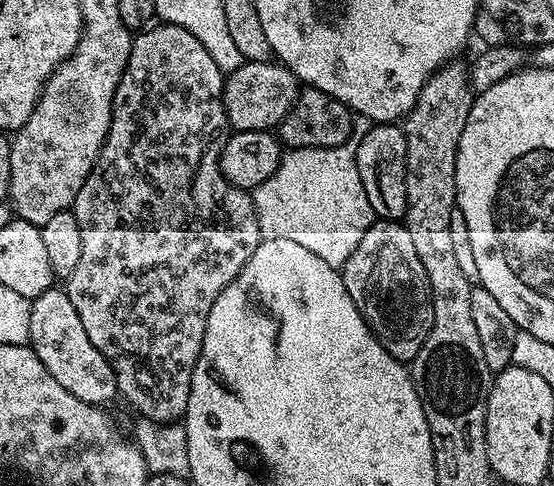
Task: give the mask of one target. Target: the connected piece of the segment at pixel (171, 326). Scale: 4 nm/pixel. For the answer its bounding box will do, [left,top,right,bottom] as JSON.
[67,25,263,422]

